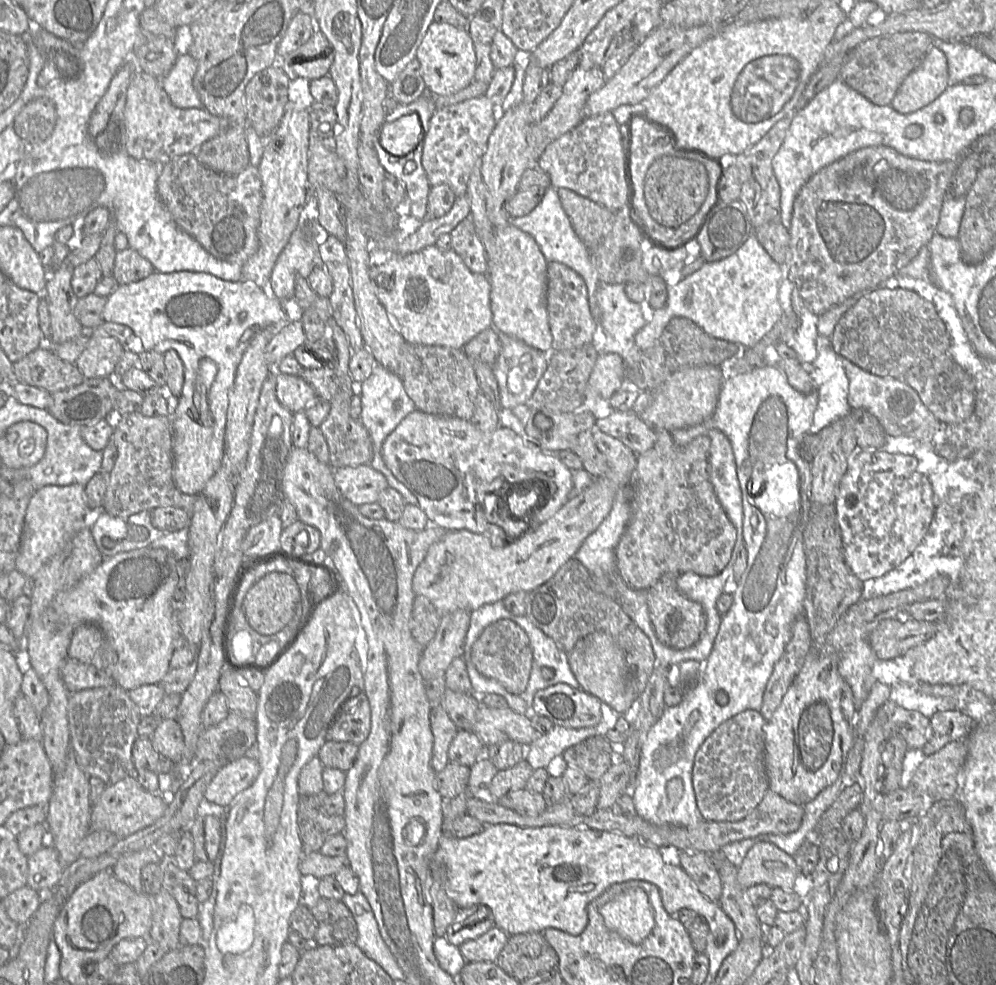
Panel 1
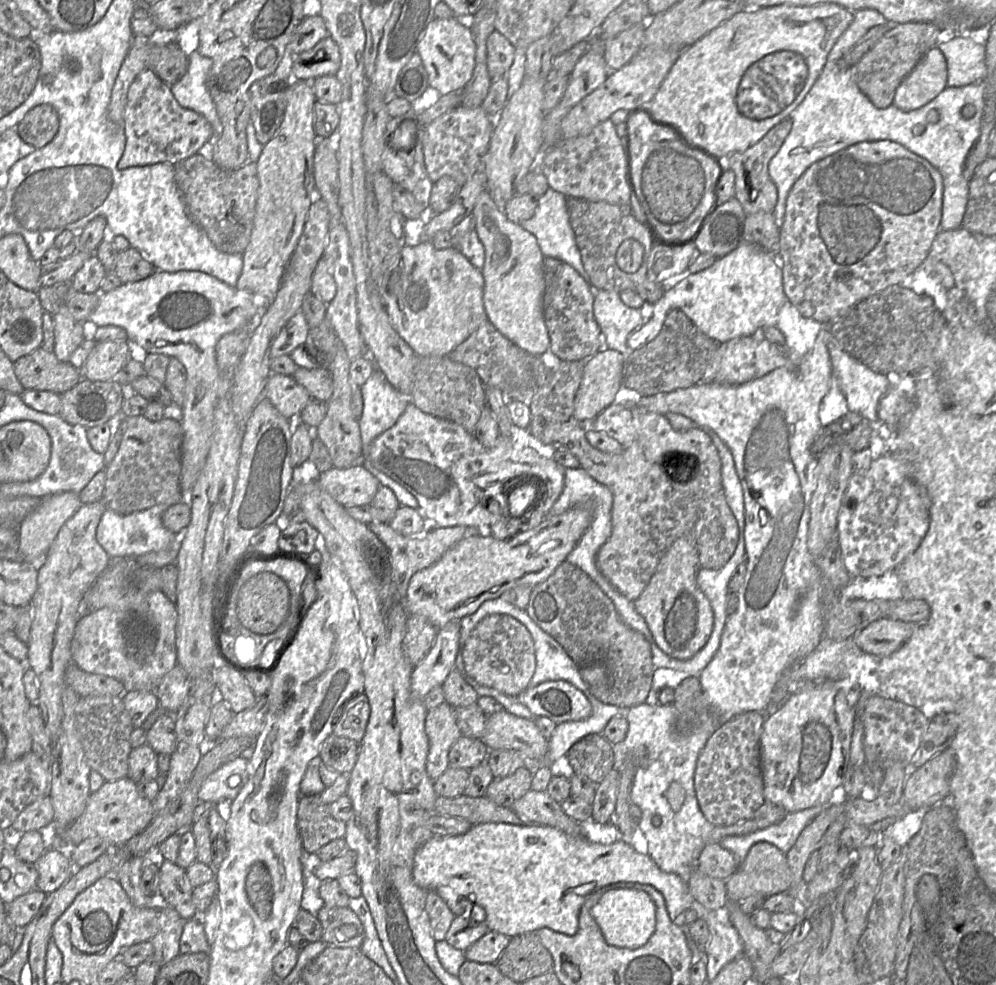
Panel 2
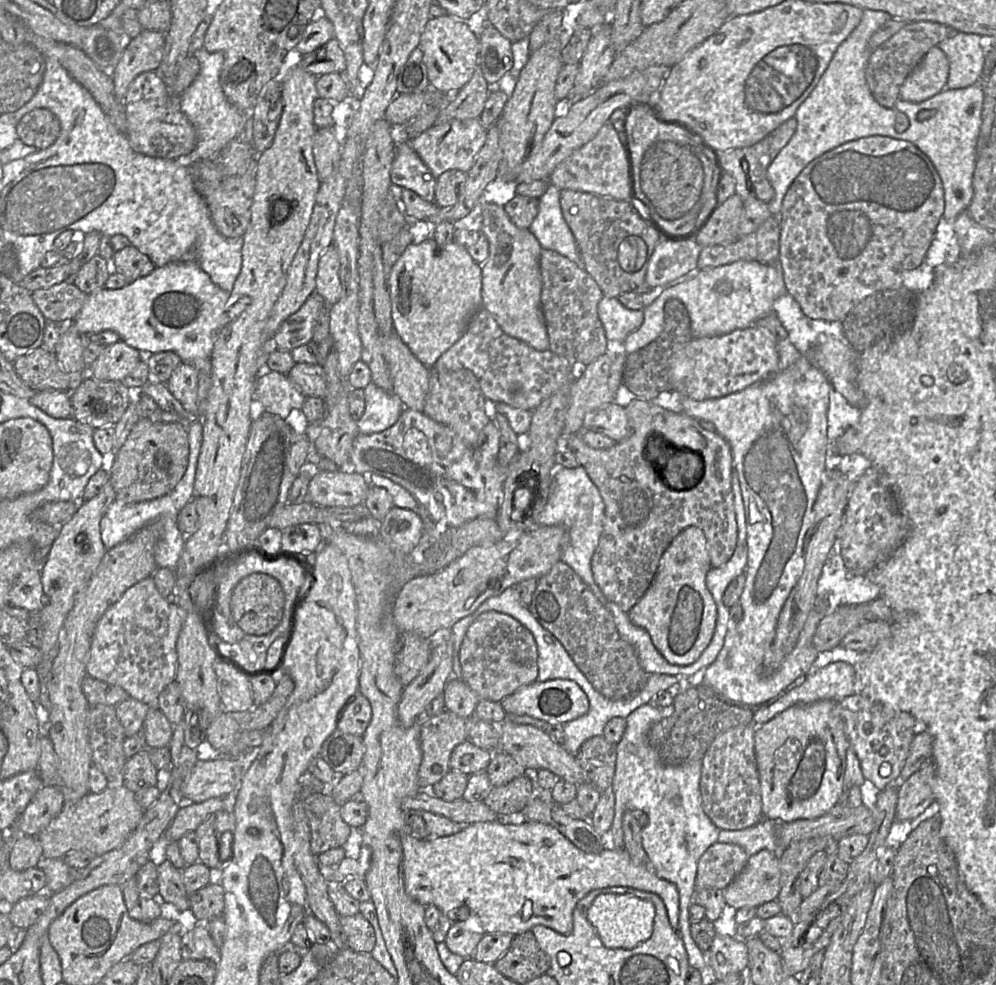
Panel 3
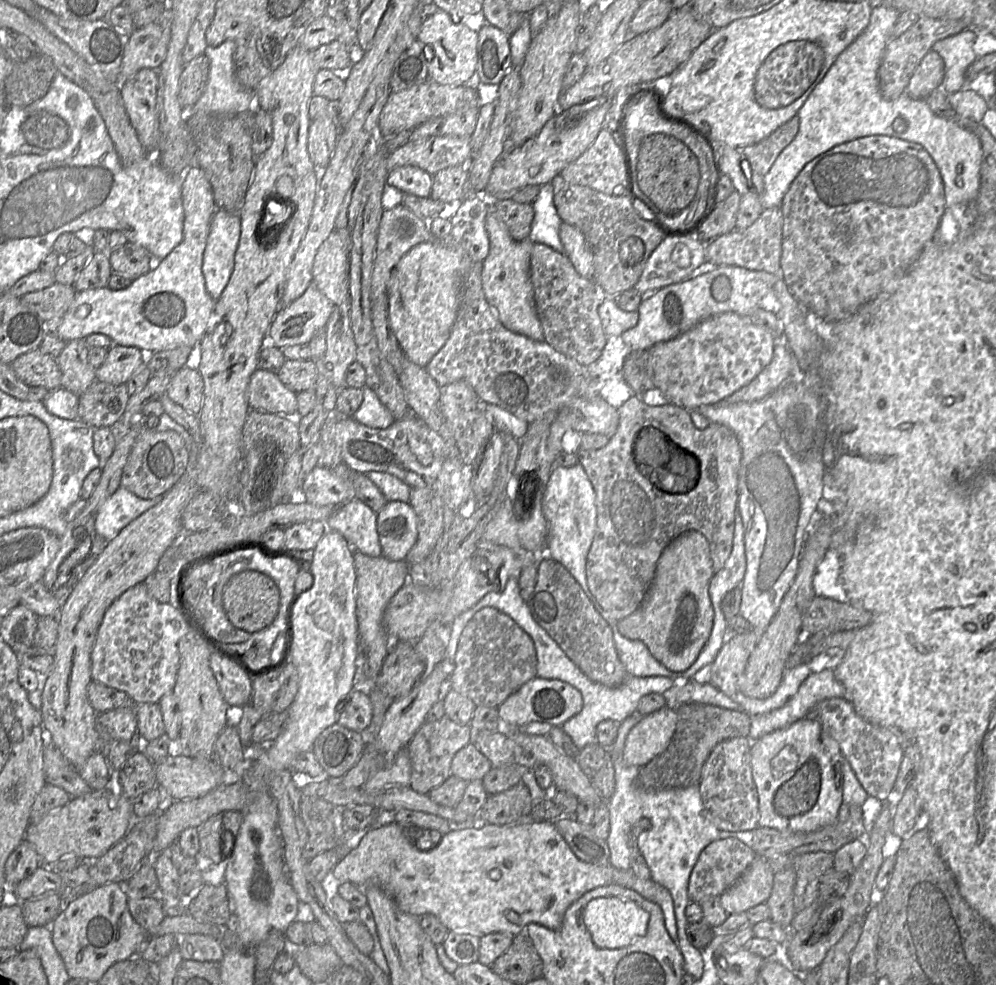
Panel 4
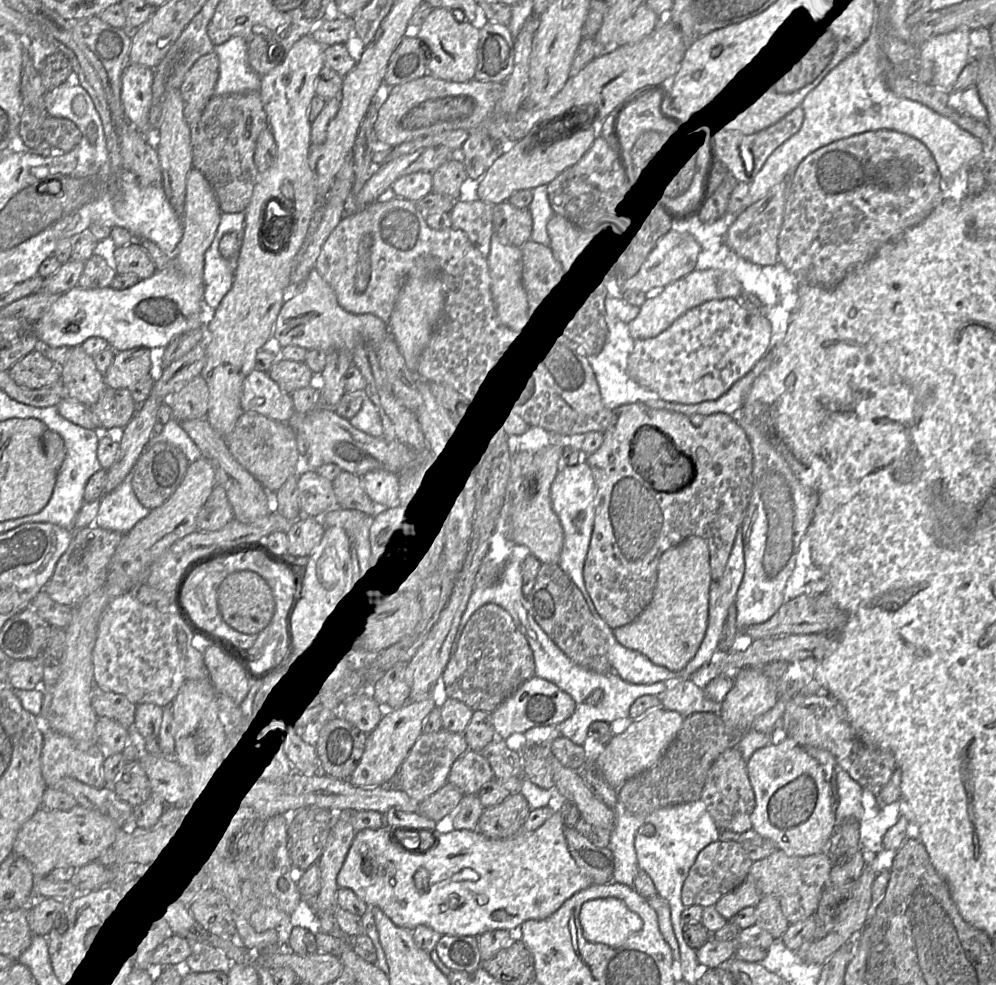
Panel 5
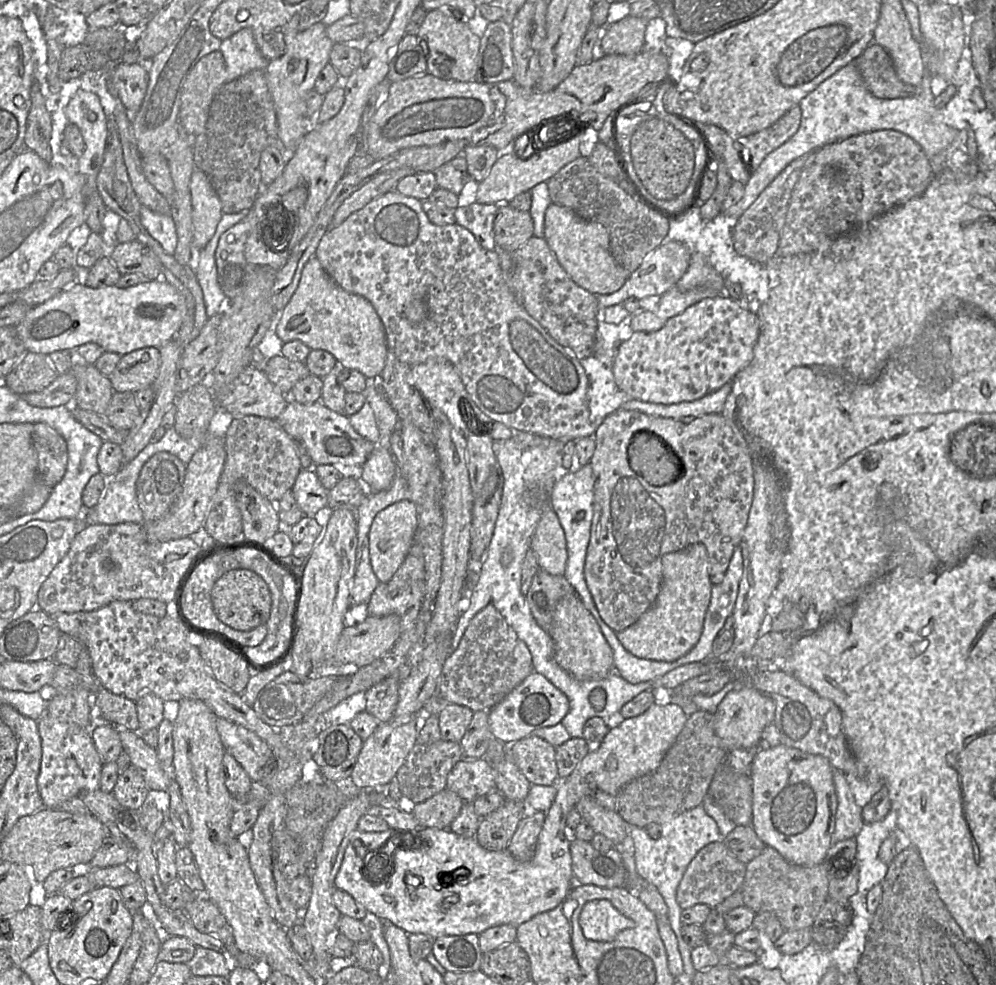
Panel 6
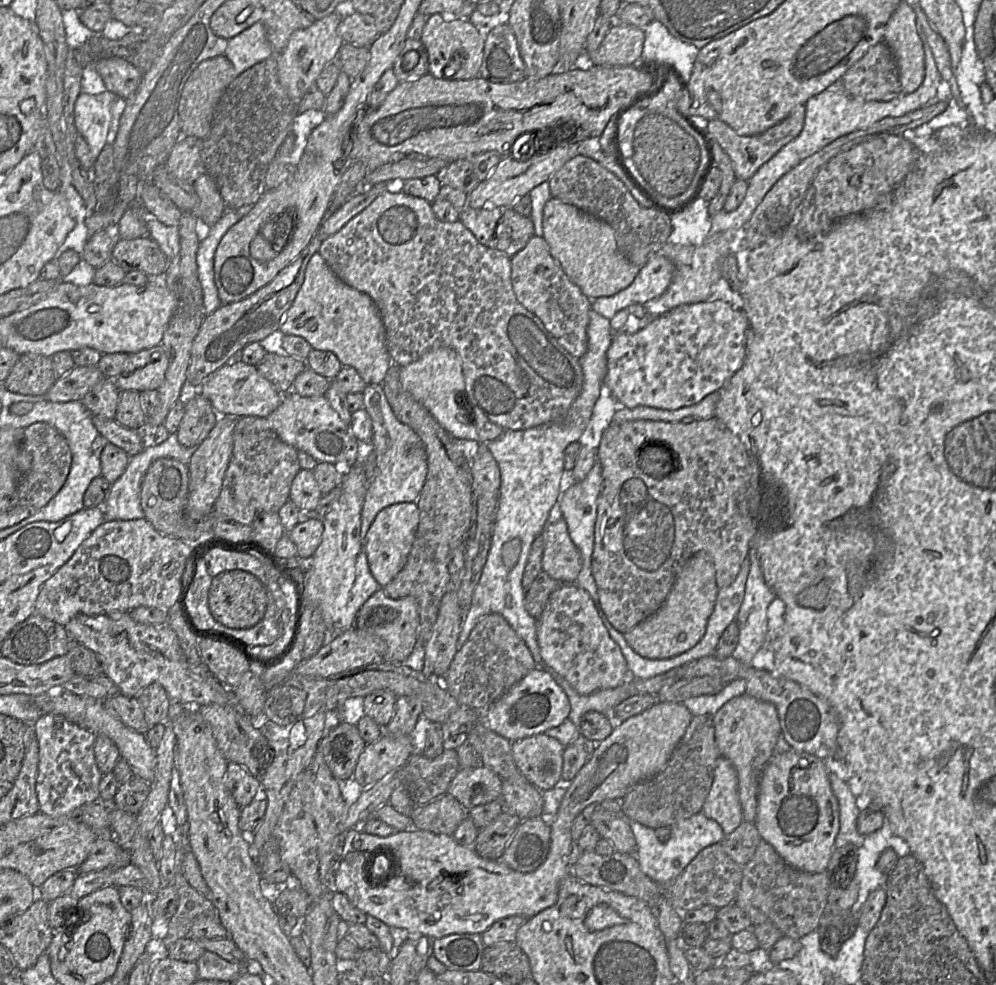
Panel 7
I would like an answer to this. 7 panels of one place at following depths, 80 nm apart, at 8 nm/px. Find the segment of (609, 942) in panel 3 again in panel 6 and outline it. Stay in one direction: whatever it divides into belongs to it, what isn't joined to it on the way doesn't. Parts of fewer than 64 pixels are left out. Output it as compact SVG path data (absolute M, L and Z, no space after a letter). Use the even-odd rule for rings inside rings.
M608 900L587 902L580 913L579 924L587 939L609 942L625 929L633 928L633 920L622 915Z

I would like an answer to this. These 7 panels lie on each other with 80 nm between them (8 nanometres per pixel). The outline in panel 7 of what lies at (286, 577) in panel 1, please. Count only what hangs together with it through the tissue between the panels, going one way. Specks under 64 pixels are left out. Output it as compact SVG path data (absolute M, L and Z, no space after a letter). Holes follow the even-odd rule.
M224 571L213 577L208 603L211 614L222 625L232 629L250 628L260 622L266 612L267 589L255 575L247 571Z

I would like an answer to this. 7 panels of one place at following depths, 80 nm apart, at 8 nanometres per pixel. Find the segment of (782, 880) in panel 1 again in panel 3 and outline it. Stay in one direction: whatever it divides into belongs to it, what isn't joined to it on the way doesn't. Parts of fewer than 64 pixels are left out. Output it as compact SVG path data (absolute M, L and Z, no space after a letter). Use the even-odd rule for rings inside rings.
M768 850L749 856L743 870L723 890L727 905L735 909L759 907L777 899L781 884L779 859Z

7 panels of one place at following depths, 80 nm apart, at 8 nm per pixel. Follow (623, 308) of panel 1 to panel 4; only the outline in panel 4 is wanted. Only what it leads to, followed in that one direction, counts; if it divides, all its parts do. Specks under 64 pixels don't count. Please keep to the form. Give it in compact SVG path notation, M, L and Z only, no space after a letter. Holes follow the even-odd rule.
M607 297L598 308L598 314L607 336L621 336L635 327L639 321L638 311L624 311L618 307L613 297Z

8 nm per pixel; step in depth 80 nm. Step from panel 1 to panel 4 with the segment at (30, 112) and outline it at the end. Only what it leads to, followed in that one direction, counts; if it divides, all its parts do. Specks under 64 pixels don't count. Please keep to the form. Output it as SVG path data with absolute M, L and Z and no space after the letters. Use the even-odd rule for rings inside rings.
M45 111L27 116L21 125L21 132L27 144L44 150L60 148L70 137L67 123Z

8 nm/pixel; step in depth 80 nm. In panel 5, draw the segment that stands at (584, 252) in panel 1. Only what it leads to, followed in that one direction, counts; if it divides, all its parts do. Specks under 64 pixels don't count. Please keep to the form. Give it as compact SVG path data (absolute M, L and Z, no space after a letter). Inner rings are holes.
M540 185L534 188L533 195L533 200L529 206L533 219L531 240L544 245L550 245L547 224L554 215L554 211L550 205L547 185Z

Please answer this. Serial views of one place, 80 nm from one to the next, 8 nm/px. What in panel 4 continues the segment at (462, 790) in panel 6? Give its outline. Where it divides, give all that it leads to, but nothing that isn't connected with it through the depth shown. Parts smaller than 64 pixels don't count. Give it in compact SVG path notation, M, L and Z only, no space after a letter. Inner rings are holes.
M469 743L454 756L450 774L470 783L474 780L482 780L492 768L490 761L475 744Z

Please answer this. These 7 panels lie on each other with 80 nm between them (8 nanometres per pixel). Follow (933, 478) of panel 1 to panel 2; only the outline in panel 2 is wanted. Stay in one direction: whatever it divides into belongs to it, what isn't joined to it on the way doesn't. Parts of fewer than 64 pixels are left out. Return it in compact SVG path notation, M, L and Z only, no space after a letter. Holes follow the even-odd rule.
M895 571L869 578L853 577L842 590L840 602L903 599L903 587Z

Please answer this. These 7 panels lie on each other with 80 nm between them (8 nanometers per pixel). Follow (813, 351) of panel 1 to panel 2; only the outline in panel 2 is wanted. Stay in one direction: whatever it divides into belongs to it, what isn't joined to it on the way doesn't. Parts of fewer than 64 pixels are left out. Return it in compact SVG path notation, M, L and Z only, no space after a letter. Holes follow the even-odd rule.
M787 300L779 311L777 327L784 334L790 350L790 364L798 364L813 348L821 329L829 328L829 326L803 317L798 309Z

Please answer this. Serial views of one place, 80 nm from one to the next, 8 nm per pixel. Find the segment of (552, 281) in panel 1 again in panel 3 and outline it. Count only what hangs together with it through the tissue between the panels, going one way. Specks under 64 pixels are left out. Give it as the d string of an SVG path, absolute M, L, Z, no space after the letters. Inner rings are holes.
M542 248L540 273L541 307L549 337L549 349L567 360L571 366L584 367L607 350L608 339L597 312L604 293L582 266L553 250Z

